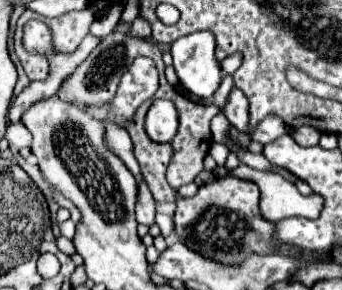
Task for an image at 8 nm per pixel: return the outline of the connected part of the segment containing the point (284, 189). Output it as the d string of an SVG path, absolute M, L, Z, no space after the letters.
M246 164L230 170L230 176L244 178L258 184L260 196L260 210L262 216L270 222L280 222L290 216L304 216L304 218L318 218L322 210L322 198L316 194L302 196L294 182L286 180L280 174L272 172L258 172Z

